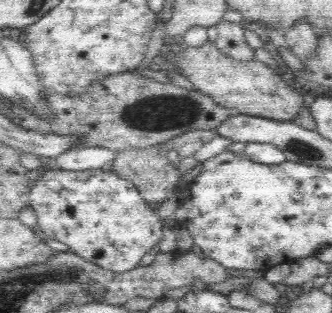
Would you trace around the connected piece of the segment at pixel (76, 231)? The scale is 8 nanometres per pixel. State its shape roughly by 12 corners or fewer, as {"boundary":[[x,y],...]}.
{"boundary":[[45,168],[43,237],[112,272],[162,237],[158,210],[113,171]]}

